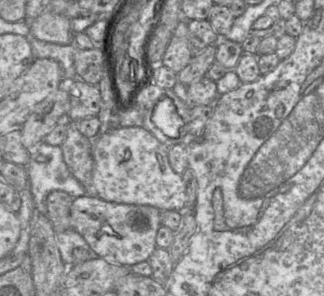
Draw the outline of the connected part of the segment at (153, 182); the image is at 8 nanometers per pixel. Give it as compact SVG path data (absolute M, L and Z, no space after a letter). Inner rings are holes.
M116 127L93 139L93 186L96 196L114 203L150 205L159 210L184 211L187 201L186 186L182 175L176 173L168 159L169 147L162 144L143 127Z

